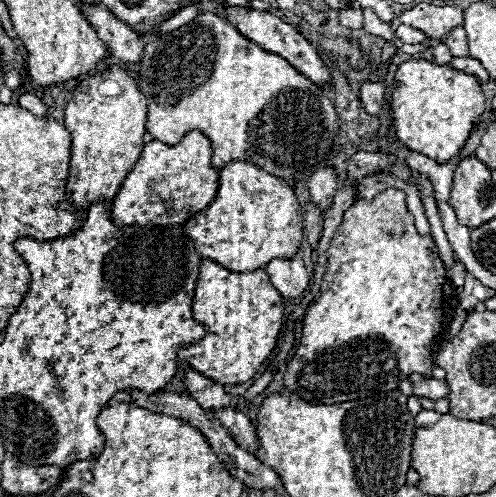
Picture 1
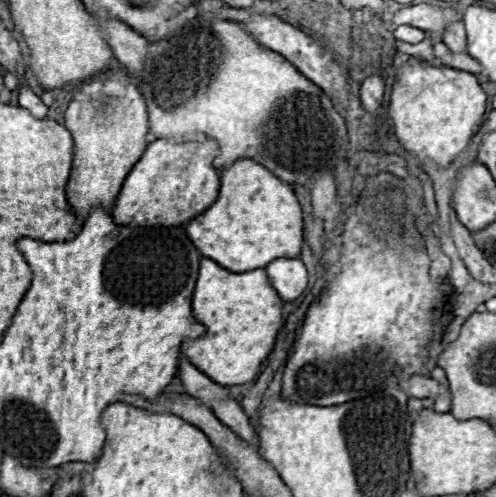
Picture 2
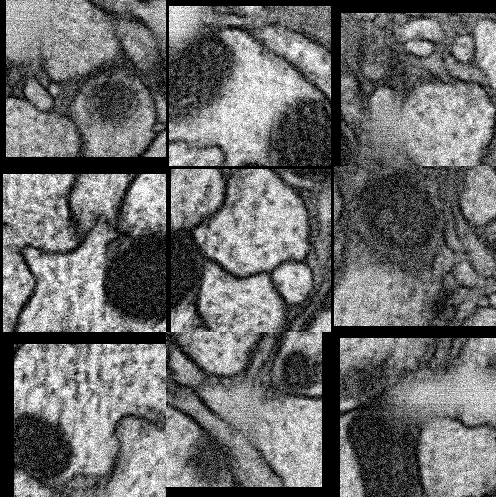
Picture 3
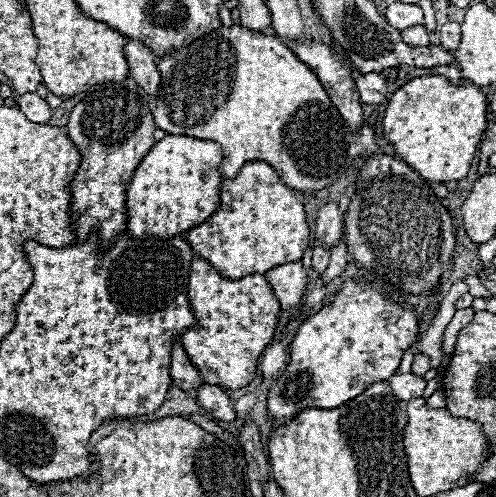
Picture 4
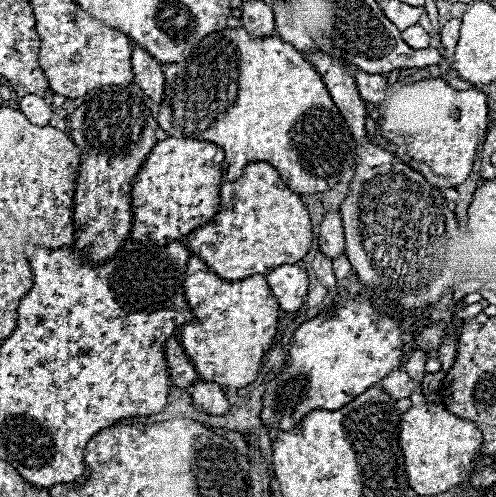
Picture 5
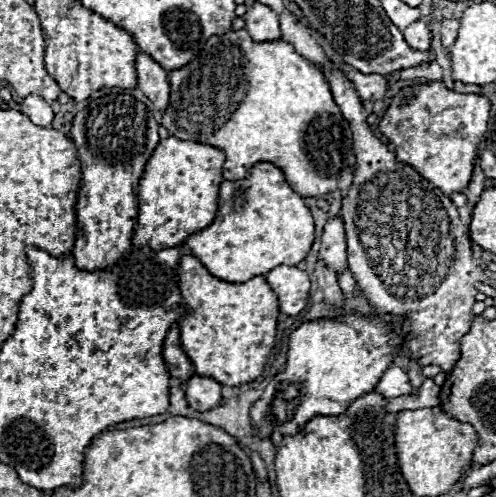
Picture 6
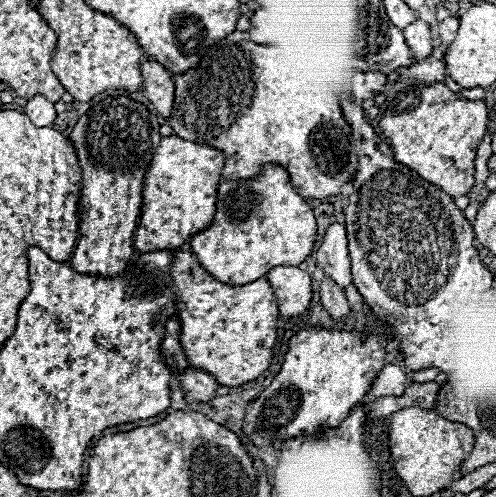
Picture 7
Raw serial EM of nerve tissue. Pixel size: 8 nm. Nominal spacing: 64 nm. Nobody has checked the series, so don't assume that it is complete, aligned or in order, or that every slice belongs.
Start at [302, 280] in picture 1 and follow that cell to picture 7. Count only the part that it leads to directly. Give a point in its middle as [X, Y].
[294, 289]

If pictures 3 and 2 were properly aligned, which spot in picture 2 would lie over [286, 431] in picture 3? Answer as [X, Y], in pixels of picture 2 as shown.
[296, 442]

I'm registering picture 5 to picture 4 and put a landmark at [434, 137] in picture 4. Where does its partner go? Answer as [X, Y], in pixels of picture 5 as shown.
[434, 137]

